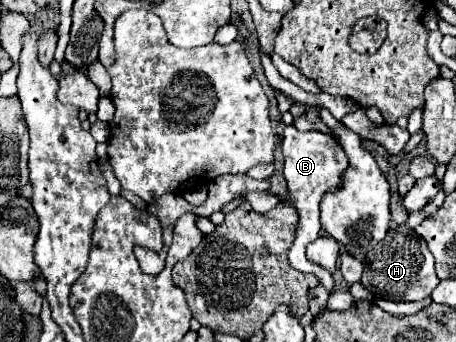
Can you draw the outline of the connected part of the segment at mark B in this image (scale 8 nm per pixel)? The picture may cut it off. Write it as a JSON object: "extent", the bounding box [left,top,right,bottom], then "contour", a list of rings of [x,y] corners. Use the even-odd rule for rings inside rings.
{"extent":[282,126,346,292],"contour":[[[286,126],[282,136],[282,154],[284,154],[284,178],[288,186],[288,196],[292,200],[292,206],[296,206],[296,214],[298,214],[296,240],[292,250],[288,252],[288,260],[294,270],[300,270],[304,274],[314,274],[328,292],[334,292],[332,274],[326,268],[312,264],[306,258],[306,244],[310,244],[310,240],[316,240],[320,236],[318,234],[320,232],[320,200],[326,188],[338,186],[340,176],[346,170],[344,150],[338,144],[338,140],[330,134],[298,132],[294,126]]]}

